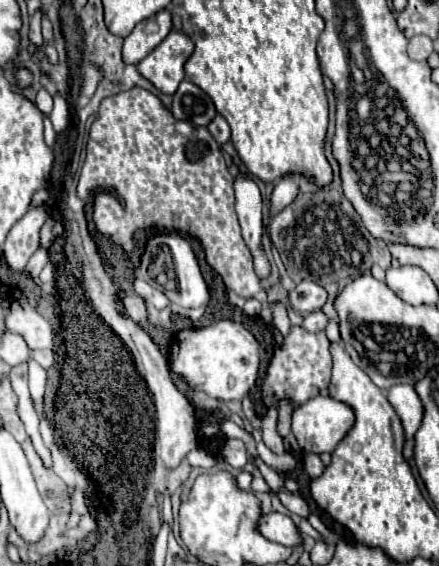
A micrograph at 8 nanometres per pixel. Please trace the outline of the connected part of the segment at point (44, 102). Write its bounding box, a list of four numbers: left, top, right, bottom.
[35,90,53,114]

